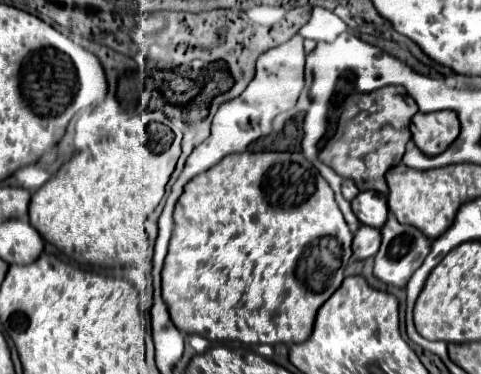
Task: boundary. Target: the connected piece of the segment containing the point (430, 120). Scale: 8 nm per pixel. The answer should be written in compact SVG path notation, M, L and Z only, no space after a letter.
M454 111L416 113L410 123L416 147L426 155L444 153L460 135L460 121Z

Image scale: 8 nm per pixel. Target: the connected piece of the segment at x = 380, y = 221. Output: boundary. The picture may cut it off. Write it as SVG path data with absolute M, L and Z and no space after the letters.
M364 191L352 201L352 211L360 219L360 223L380 229L388 217L386 197L374 191Z

